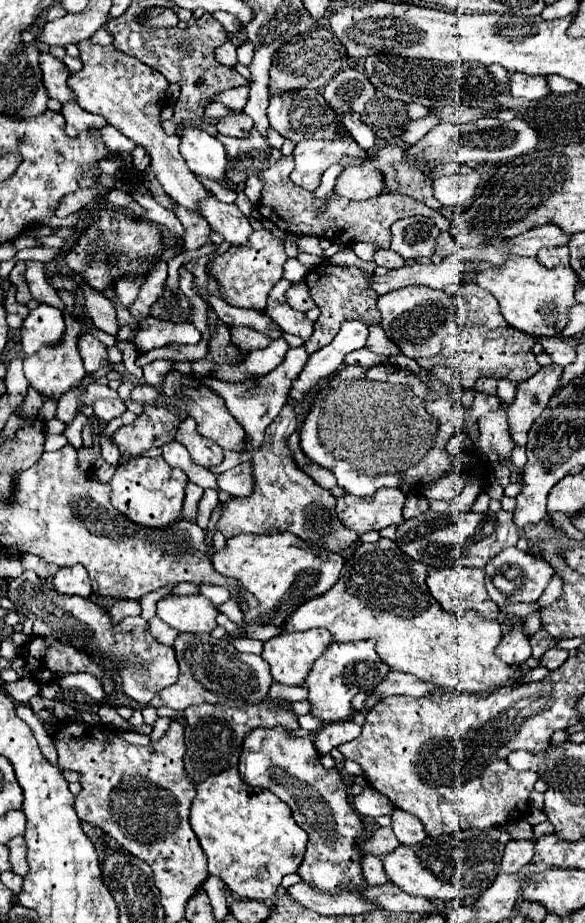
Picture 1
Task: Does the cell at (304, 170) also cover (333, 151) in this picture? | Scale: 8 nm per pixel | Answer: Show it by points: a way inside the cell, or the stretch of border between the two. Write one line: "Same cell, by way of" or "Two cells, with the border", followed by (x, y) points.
Same cell, by way of (318, 158)

